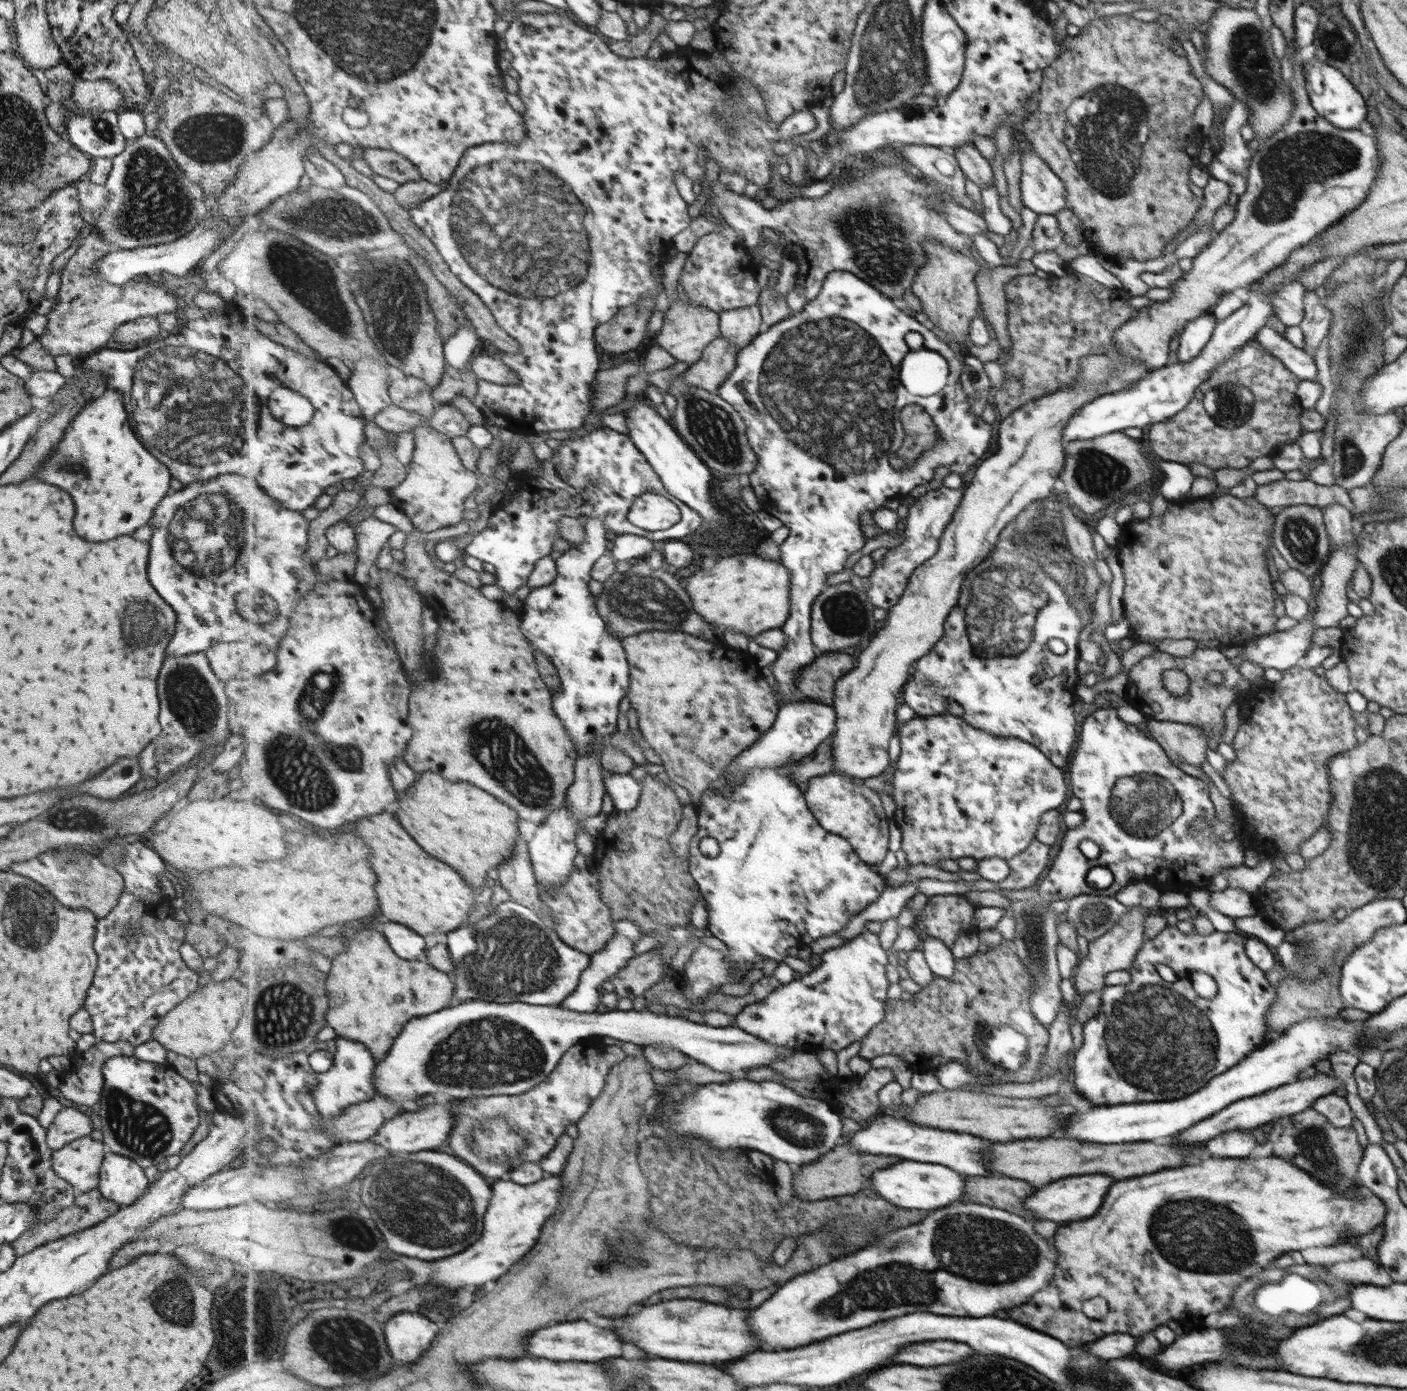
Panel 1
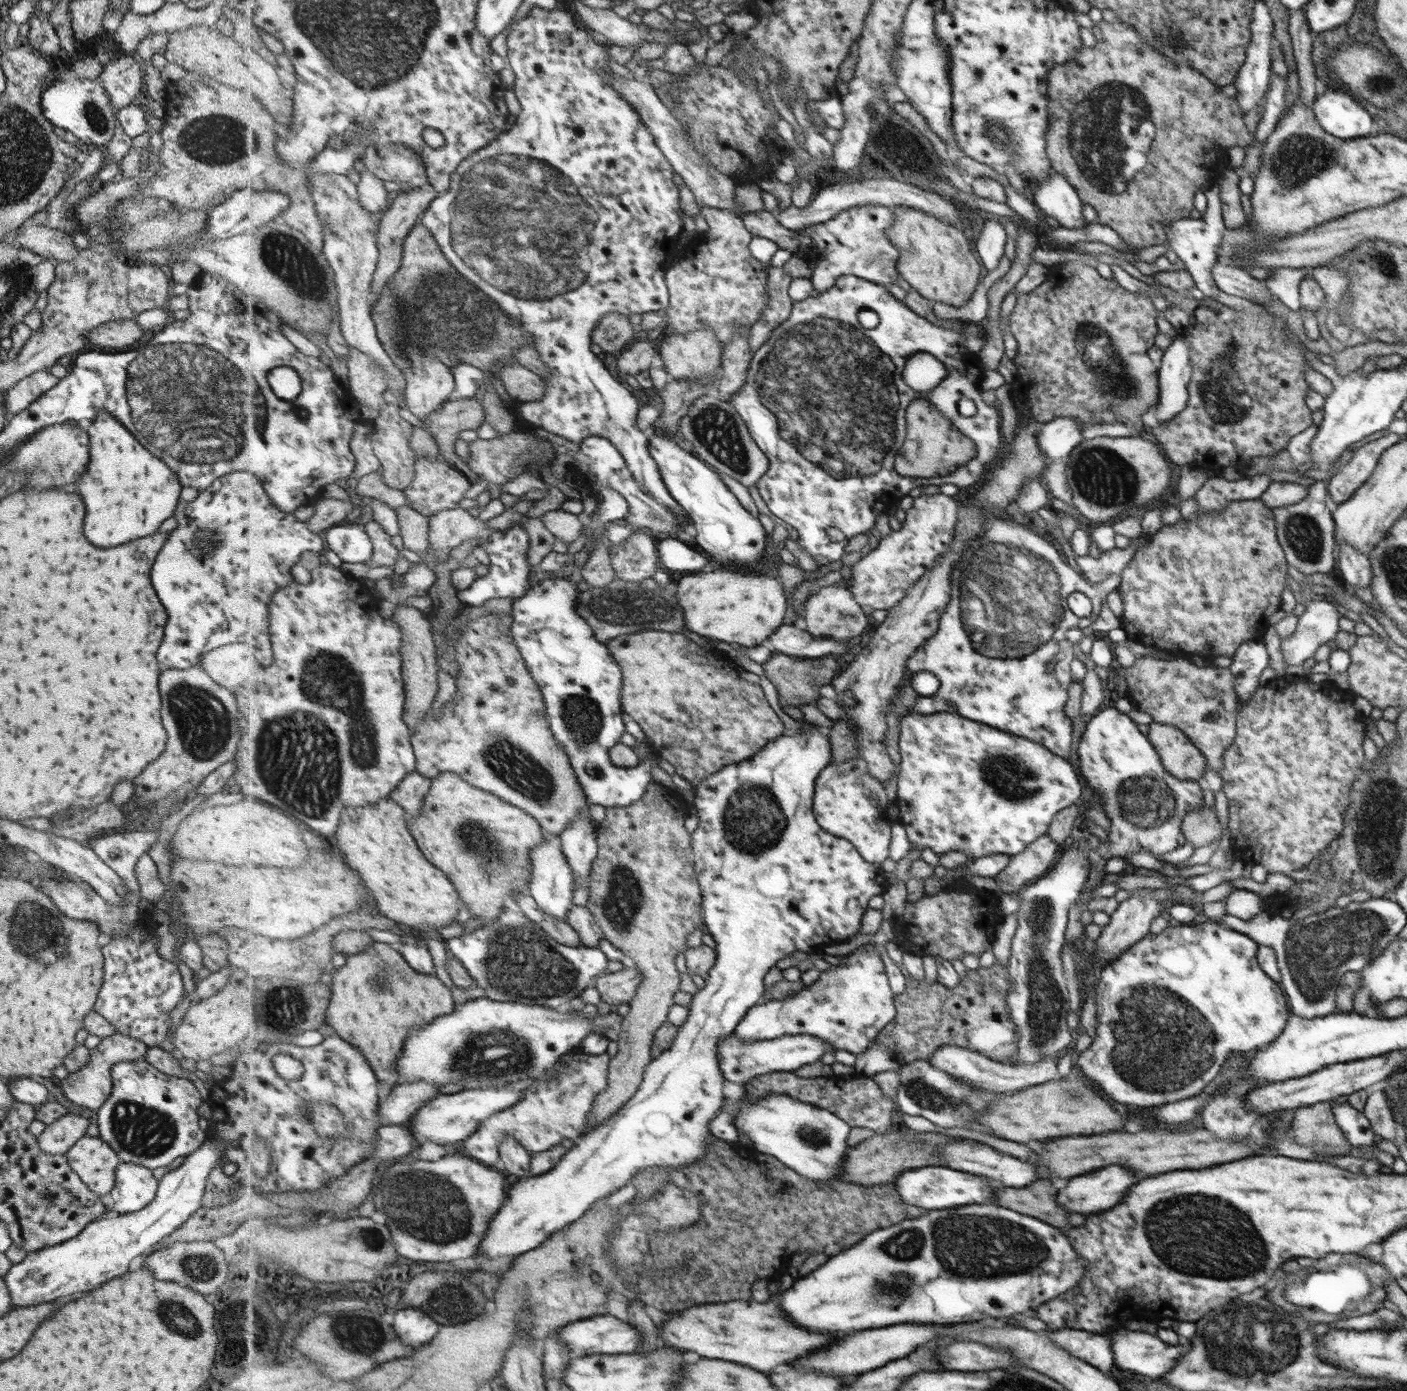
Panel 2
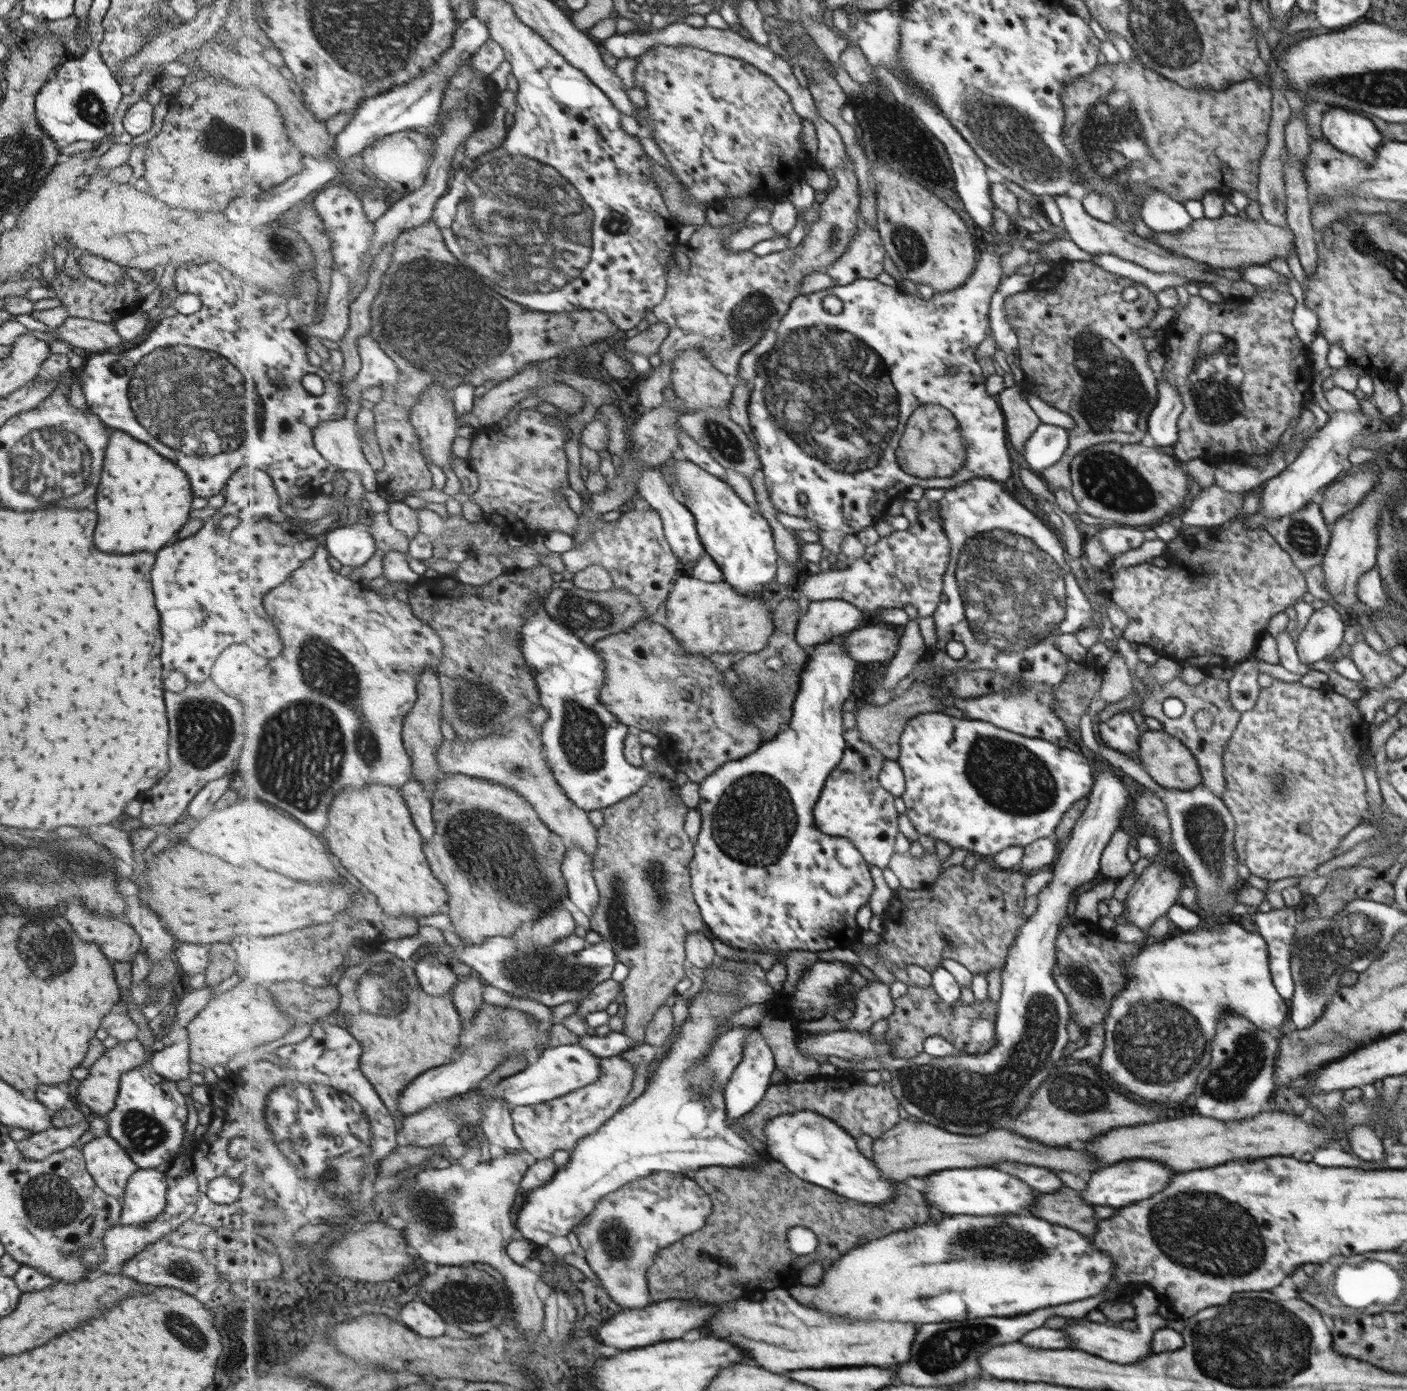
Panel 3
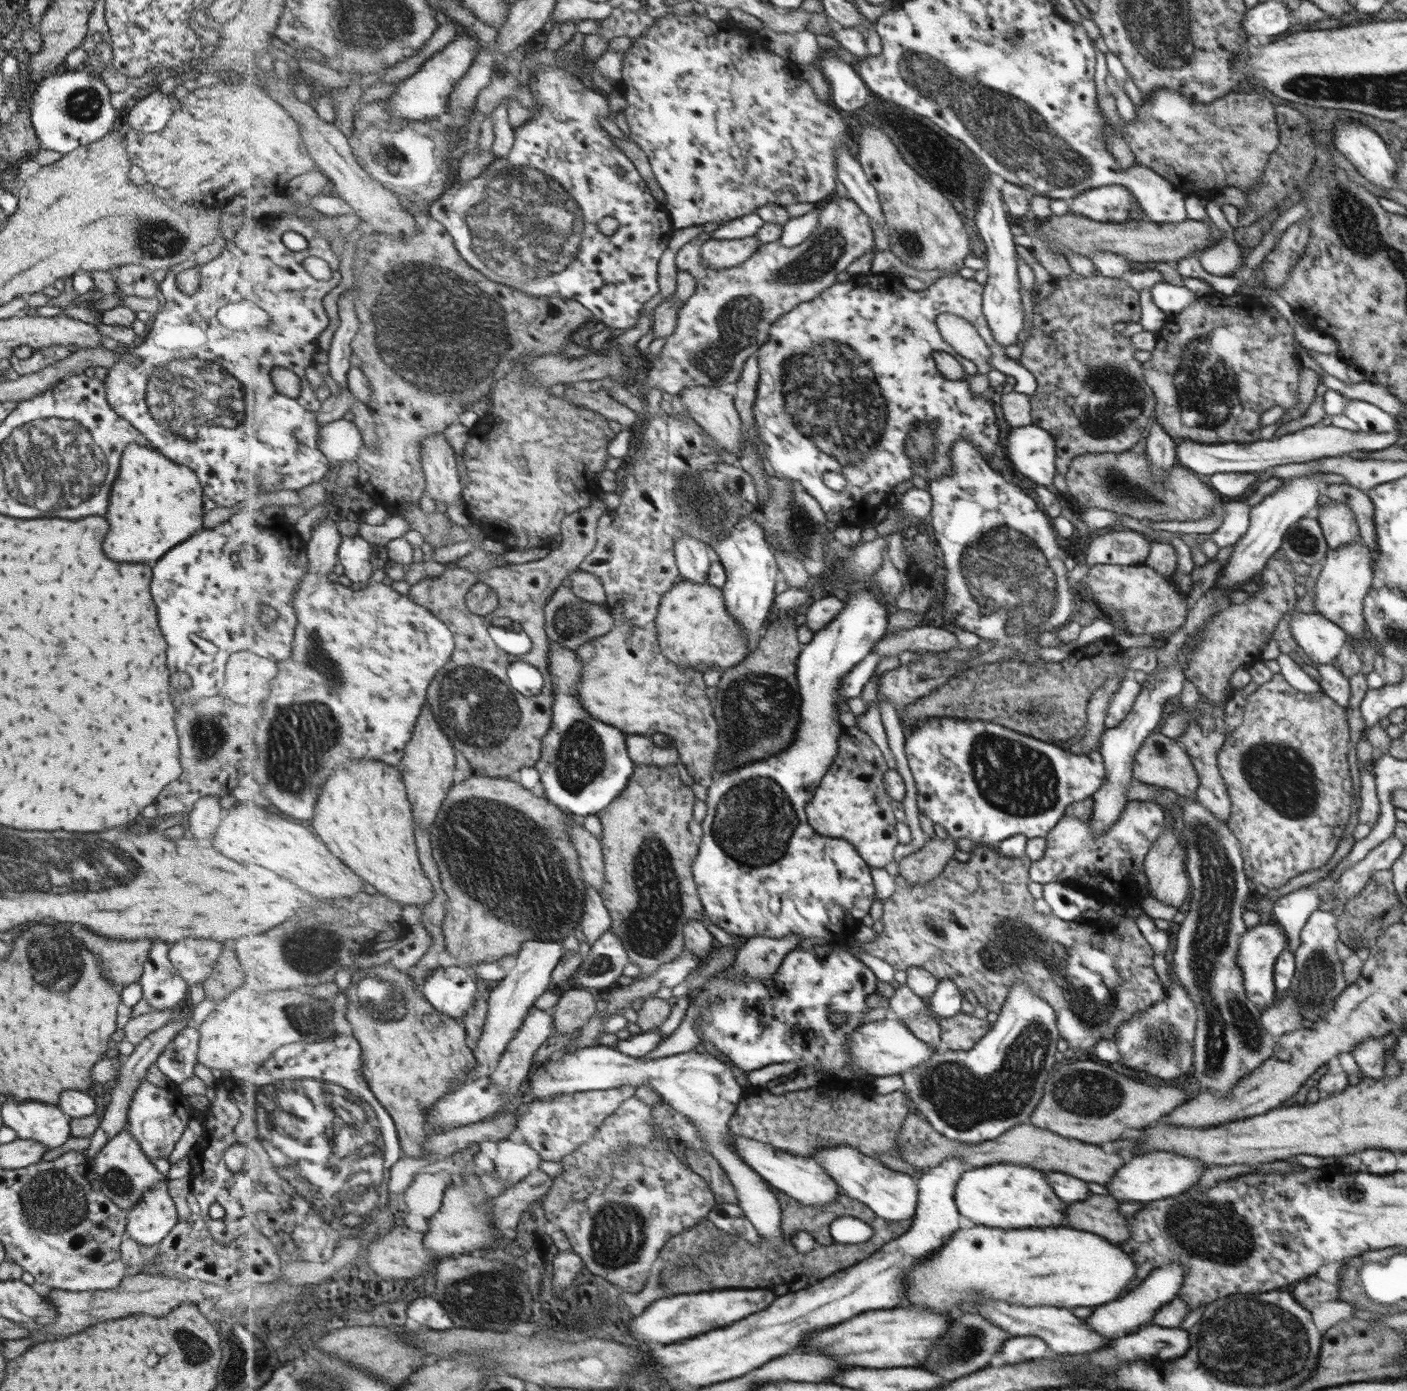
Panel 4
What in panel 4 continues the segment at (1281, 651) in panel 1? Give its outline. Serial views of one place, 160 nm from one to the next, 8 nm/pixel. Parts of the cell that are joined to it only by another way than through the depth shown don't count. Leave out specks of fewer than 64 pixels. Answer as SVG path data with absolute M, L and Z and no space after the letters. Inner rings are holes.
M1295 611L1290 621L1290 630L1293 638L1296 638L1302 650L1304 650L1304 654L1319 665L1331 664L1336 657L1344 657L1346 654L1345 642L1347 634L1340 629L1334 628L1334 623L1329 621L1324 615Z

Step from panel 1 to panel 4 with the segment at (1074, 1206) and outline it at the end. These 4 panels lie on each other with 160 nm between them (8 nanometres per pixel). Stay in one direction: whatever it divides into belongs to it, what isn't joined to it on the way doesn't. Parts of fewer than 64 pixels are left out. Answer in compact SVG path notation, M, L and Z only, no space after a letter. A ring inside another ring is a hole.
M1154 1152L1154 1154L1146 1154L1146 1156L1138 1156L1130 1160L1126 1164L1126 1170L1122 1170L1122 1174L1118 1174L1118 1178L1114 1178L1114 1182L1110 1182L1110 1186L1106 1188L1108 1188L1108 1194L1114 1196L1118 1202L1164 1200L1170 1196L1178 1196L1186 1192L1190 1186L1194 1186L1204 1168L1206 1166L1202 1162L1186 1158L1186 1156L1178 1156L1172 1152Z

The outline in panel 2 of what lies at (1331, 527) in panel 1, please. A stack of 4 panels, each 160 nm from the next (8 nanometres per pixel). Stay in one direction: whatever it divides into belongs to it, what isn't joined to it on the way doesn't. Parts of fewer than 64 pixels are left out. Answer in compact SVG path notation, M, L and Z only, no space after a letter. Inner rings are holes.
M1338 545L1338 566L1342 573L1341 583L1348 589L1358 587L1365 589L1373 584L1374 572L1372 560L1362 554L1356 547Z

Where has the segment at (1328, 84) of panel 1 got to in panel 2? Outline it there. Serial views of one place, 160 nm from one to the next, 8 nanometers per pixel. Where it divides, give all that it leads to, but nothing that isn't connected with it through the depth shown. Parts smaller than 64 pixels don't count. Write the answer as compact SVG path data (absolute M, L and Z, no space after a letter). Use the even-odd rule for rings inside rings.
M1326 88L1311 107L1321 126L1338 138L1365 137L1372 132L1370 114L1348 92Z

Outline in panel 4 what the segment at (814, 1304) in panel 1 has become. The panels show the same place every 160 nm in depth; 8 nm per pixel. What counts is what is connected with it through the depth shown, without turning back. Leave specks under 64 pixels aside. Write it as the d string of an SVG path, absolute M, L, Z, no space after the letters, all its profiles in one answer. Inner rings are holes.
M972 1226L972 1228L958 1228L954 1238L948 1242L944 1249L938 1250L938 1254L934 1254L934 1258L924 1262L922 1266L912 1269L910 1278L908 1278L907 1290L909 1290L910 1304L913 1306L924 1306L926 1309L932 1310L958 1310L958 1306L964 1302L974 1300L976 1296L982 1294L984 1300L1004 1300L1004 1302L1014 1302L1020 1306L1062 1306L1062 1308L1072 1308L1072 1306L1094 1306L1105 1305L1111 1303L1117 1298L1118 1294L1124 1290L1126 1285L1132 1283L1136 1277L1138 1262L1129 1252L1119 1246L1118 1243L1112 1243L1106 1238L1090 1234L1090 1232L1080 1232L1080 1230L1072 1230L1072 1228L1022 1228L1022 1230L998 1230L998 1228L990 1228L990 1226Z

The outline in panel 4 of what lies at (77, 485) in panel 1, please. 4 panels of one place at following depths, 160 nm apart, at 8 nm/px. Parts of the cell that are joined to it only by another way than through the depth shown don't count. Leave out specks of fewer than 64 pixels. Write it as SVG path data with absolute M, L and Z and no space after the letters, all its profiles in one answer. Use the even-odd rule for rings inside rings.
M134 444L122 451L120 460L106 512L110 530L102 544L108 558L116 562L156 562L170 548L204 530L203 486L197 473L158 451Z

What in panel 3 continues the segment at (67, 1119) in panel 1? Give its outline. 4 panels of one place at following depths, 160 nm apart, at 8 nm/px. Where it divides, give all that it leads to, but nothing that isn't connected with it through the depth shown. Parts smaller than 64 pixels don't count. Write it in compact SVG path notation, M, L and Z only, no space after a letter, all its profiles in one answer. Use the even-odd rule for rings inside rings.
M80 1121L69 1127L50 1127L17 1142L19 1151L29 1159L38 1160L75 1146L80 1137L89 1130L89 1121Z

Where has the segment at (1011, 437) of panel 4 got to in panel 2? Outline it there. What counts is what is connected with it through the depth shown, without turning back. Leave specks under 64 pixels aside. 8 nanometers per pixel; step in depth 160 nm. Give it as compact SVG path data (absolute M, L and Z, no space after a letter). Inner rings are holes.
M1058 417L1041 426L1038 446L1047 456L1047 462L1069 456L1074 447L1084 438L1080 432L1079 420L1070 417Z

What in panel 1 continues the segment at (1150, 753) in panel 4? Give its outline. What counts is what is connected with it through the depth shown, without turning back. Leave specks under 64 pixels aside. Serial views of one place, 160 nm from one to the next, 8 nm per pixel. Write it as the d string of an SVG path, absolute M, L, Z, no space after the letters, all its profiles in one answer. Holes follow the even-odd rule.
M1148 718L1144 727L1164 747L1174 762L1201 767L1206 760L1208 739L1202 727L1168 720Z

